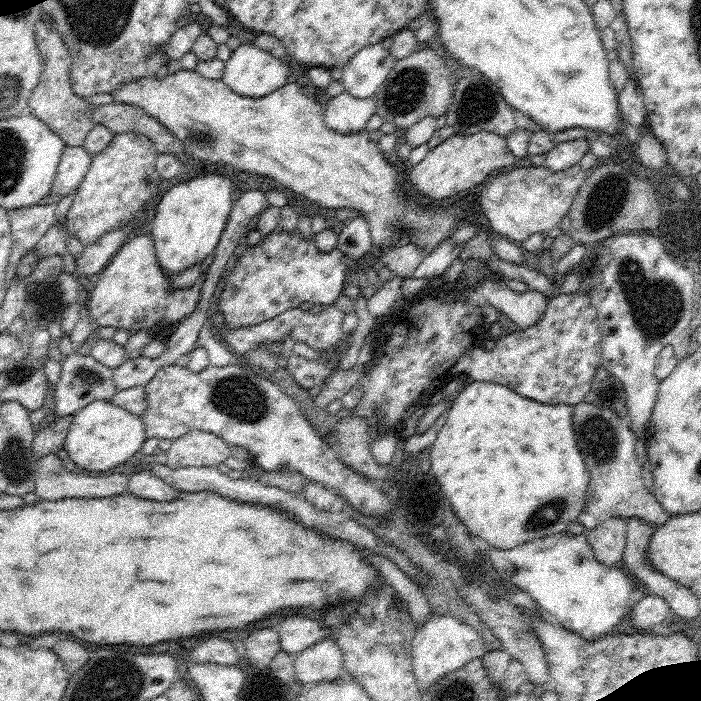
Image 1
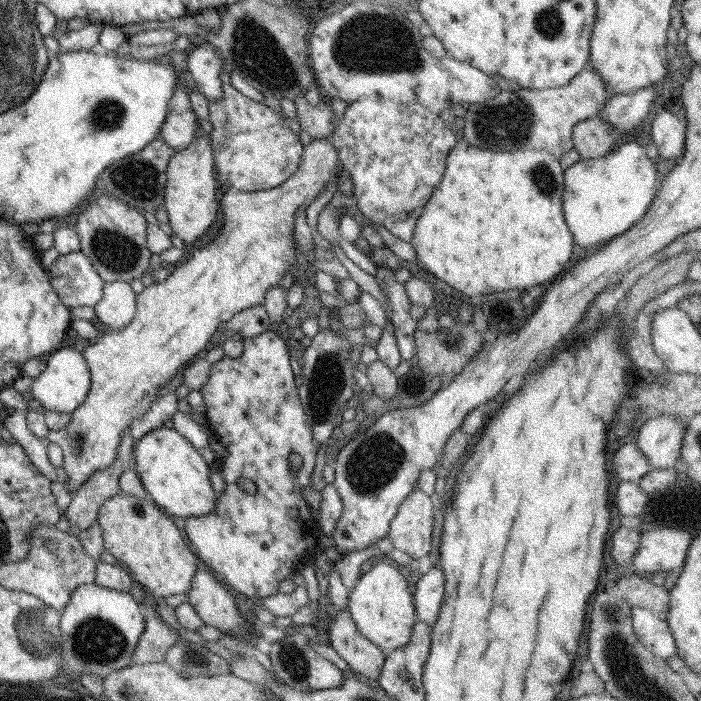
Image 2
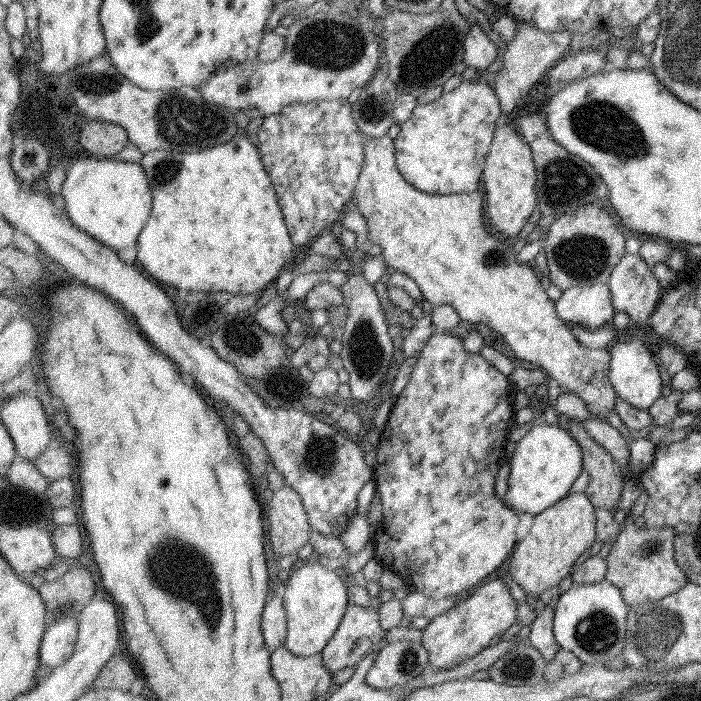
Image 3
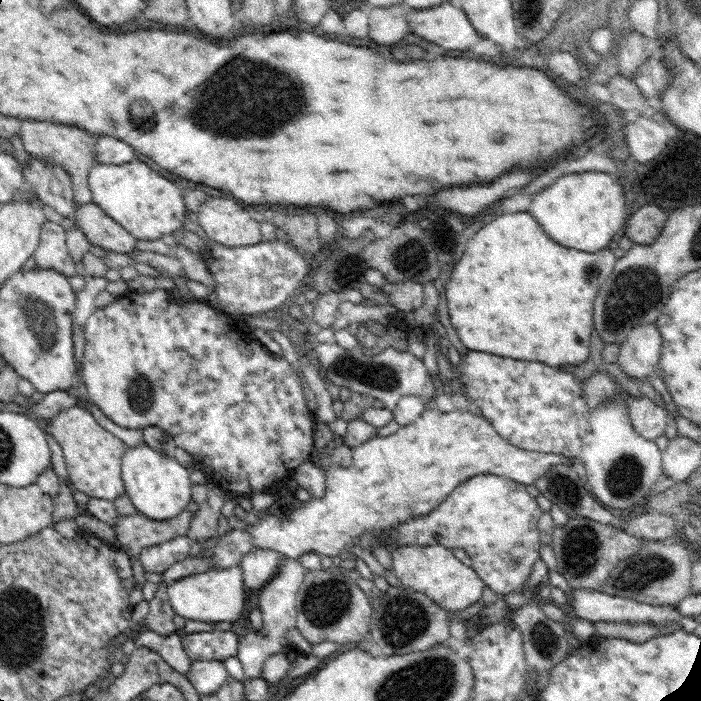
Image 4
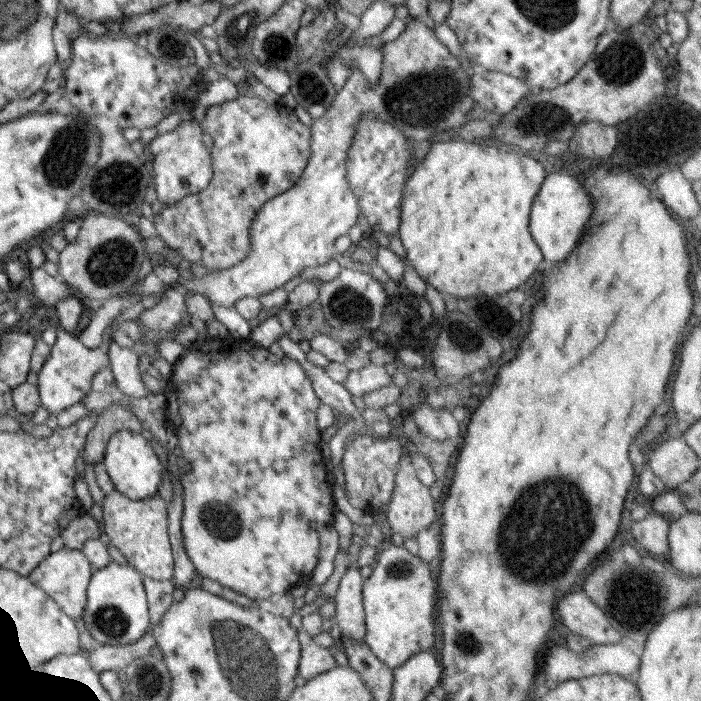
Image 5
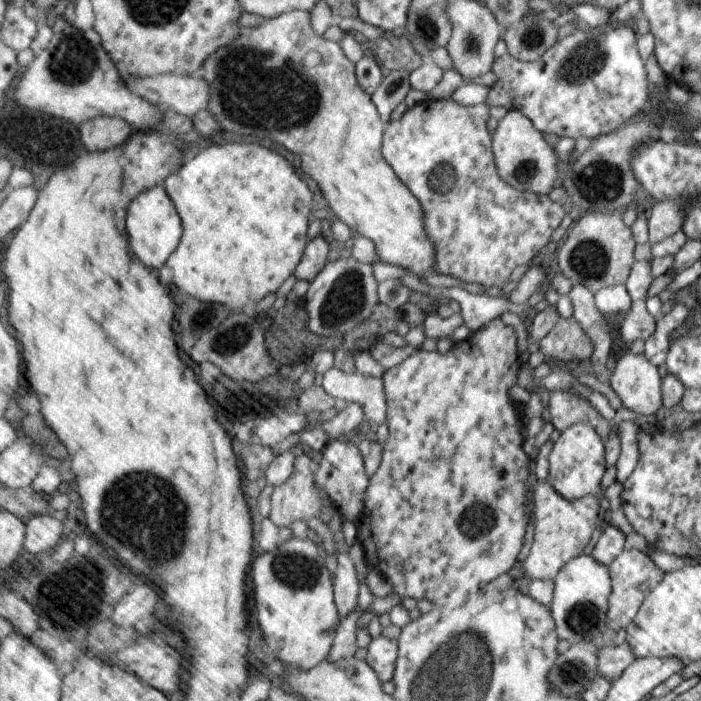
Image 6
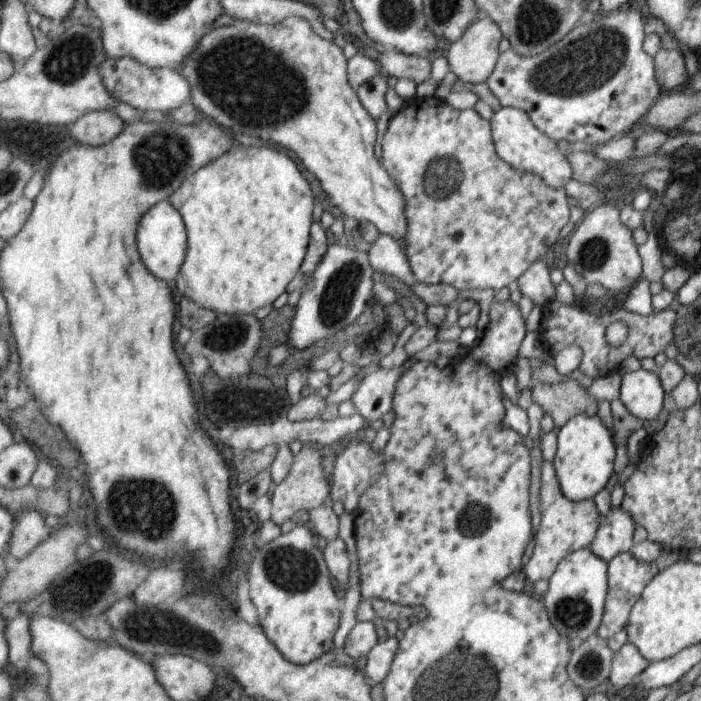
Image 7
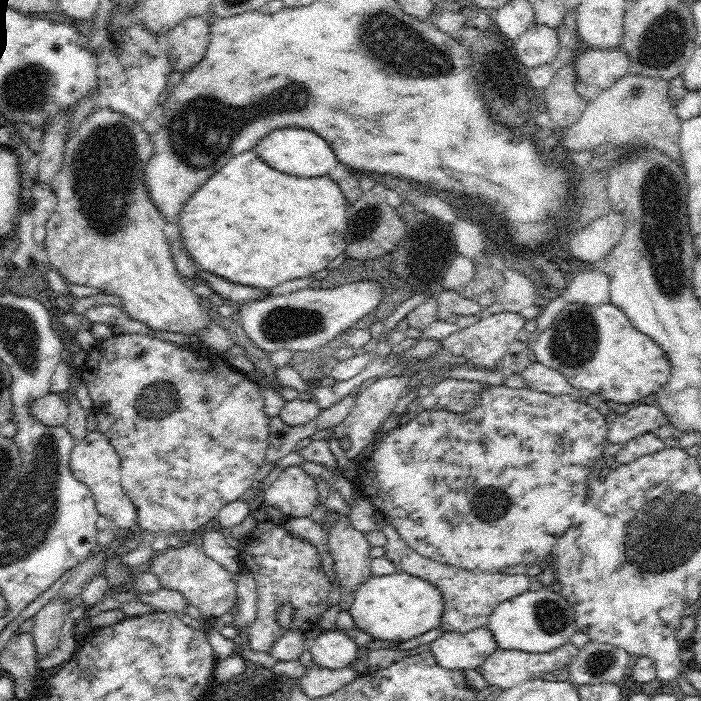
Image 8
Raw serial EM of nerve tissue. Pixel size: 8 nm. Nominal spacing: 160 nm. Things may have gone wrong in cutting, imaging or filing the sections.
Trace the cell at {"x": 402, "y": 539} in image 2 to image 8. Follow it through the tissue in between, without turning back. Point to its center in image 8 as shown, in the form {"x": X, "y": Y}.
{"x": 486, "y": 343}

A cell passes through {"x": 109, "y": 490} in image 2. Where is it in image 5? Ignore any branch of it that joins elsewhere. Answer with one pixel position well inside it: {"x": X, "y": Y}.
{"x": 115, "y": 418}

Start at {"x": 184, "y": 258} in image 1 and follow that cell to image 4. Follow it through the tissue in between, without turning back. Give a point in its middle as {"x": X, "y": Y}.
{"x": 158, "y": 486}

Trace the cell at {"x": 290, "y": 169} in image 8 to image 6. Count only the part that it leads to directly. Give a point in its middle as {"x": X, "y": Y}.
{"x": 153, "y": 228}

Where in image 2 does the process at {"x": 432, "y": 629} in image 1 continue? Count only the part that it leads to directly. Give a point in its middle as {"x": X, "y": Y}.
{"x": 676, "y": 341}

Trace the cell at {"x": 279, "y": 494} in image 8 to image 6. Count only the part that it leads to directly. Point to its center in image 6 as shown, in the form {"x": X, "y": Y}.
{"x": 445, "y": 513}

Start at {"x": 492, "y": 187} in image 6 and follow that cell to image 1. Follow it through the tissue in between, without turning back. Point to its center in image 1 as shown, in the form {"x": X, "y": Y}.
{"x": 519, "y": 204}

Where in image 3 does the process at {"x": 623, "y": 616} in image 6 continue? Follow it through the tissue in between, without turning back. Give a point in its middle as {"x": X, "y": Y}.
{"x": 642, "y": 566}

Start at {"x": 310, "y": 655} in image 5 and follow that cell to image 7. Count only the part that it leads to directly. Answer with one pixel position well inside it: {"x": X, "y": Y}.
{"x": 378, "y": 659}

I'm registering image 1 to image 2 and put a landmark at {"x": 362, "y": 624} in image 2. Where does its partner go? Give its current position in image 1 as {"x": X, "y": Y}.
{"x": 86, "y": 421}

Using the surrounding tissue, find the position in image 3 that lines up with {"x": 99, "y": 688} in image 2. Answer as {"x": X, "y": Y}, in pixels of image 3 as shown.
{"x": 601, "y": 688}

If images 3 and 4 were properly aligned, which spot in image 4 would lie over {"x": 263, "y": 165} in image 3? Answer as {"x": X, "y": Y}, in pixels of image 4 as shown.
{"x": 554, "y": 355}

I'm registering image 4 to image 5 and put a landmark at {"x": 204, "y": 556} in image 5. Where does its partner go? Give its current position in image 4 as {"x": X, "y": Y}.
{"x": 101, "y": 392}

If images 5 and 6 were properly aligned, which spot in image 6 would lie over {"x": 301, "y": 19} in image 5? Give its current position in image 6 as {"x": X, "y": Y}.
{"x": 399, "y": 19}

